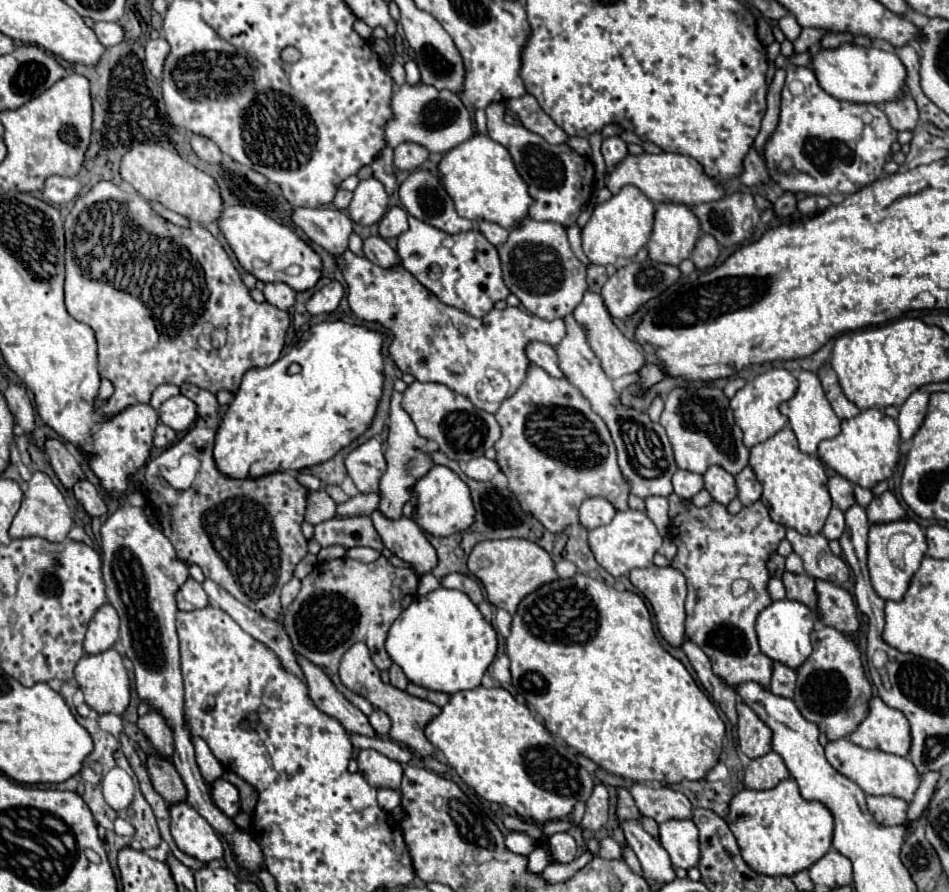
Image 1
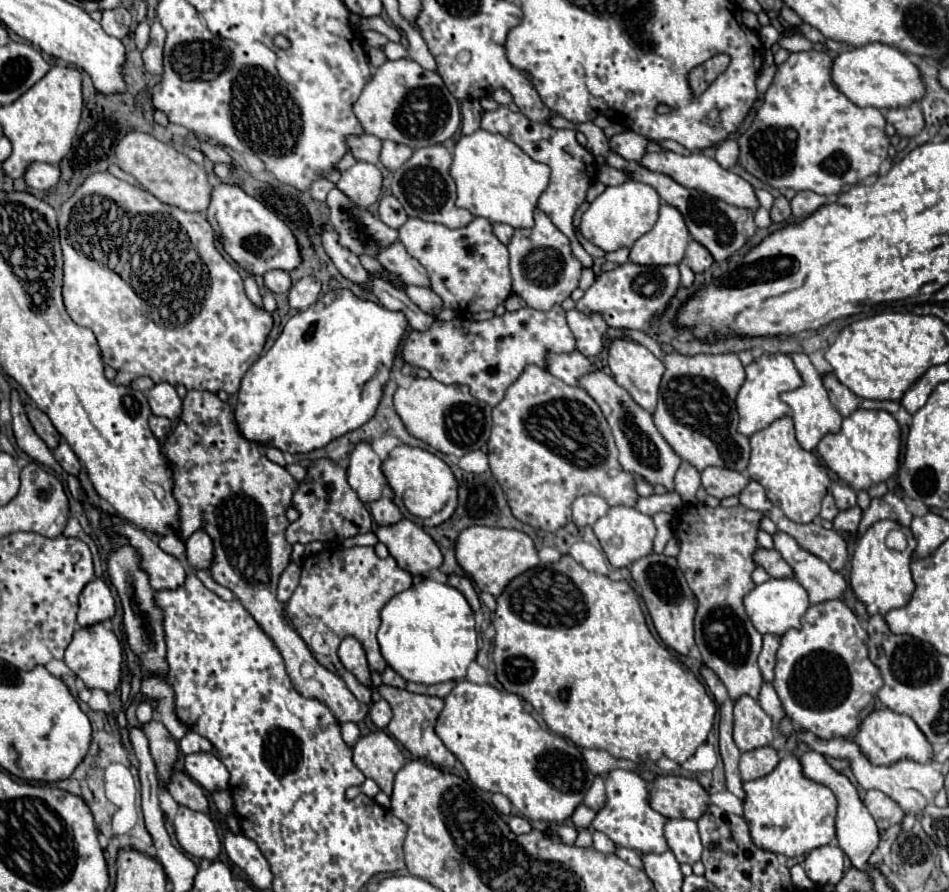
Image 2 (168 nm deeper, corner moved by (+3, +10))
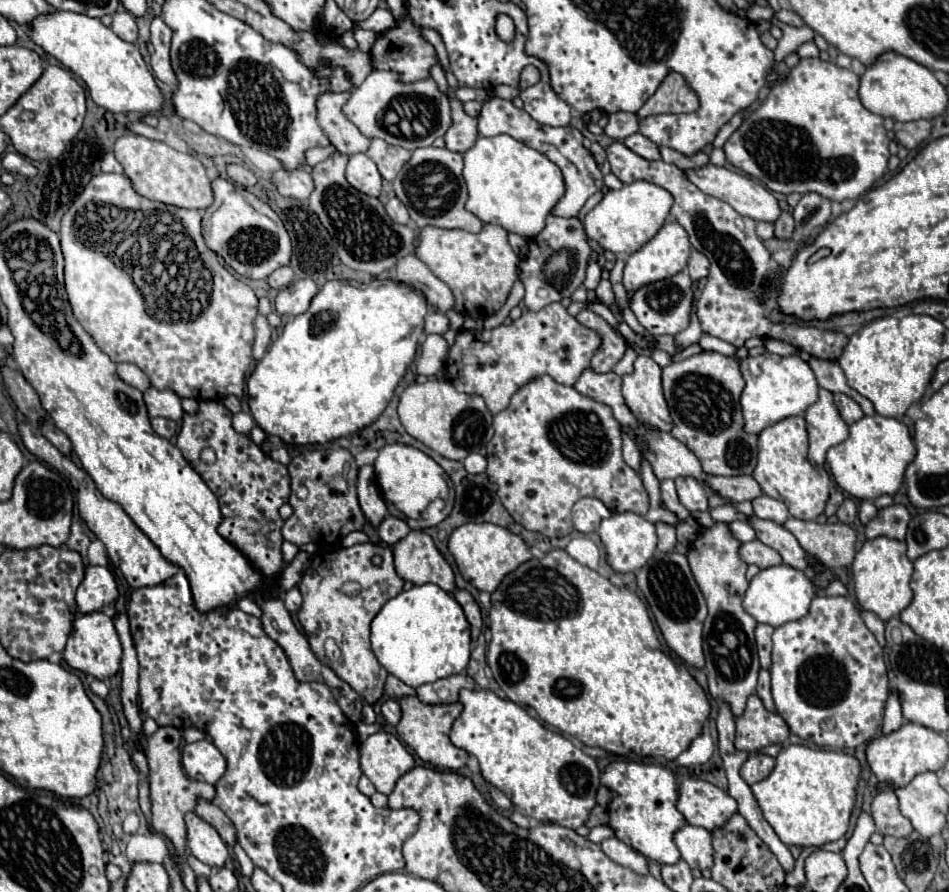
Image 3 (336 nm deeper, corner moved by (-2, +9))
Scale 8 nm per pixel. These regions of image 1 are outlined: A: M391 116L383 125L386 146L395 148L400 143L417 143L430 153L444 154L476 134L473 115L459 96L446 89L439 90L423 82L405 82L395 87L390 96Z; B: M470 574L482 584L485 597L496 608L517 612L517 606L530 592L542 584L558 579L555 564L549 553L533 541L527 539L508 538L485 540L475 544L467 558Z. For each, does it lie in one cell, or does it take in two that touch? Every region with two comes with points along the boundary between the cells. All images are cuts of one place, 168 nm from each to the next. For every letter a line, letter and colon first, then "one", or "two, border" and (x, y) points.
A: one
B: one

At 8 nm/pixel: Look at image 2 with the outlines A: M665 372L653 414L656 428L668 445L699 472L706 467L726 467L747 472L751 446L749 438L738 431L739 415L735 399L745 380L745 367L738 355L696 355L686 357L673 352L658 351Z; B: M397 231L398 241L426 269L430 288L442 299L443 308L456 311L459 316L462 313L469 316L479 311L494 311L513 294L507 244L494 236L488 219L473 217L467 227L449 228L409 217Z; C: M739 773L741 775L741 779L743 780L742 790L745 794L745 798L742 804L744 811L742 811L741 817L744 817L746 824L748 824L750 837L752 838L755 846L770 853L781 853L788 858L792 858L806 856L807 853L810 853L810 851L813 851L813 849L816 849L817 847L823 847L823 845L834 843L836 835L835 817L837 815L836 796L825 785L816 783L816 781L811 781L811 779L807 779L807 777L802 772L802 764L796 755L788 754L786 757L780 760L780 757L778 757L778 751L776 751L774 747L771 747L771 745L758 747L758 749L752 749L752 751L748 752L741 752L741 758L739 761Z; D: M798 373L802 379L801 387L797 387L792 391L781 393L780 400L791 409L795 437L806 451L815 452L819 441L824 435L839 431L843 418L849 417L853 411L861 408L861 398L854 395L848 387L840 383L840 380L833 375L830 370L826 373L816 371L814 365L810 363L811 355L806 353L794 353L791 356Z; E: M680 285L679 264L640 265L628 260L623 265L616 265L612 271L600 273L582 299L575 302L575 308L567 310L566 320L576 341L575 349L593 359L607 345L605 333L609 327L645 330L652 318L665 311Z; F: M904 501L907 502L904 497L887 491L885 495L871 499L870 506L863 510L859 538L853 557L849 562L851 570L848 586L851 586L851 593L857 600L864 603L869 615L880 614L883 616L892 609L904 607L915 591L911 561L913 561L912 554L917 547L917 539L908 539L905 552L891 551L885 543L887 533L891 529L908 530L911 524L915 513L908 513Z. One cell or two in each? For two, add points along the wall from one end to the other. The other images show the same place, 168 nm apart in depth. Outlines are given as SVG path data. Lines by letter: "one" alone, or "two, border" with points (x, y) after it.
A: one
B: one
C: two, border (780, 760), (769, 773), (758, 778), (743, 781)
D: two, border (822, 373), (822, 383), (828, 398), (842, 418)
E: two, border (575, 309), (586, 314), (598, 313), (608, 327)
F: two, border (904, 528), (897, 520), (886, 518), (877, 520), (859, 536)

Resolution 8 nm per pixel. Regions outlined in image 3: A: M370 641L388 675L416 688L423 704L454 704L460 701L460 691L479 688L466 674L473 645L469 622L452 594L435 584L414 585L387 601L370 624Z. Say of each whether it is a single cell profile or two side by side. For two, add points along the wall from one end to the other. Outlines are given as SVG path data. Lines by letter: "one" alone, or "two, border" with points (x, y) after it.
A: two, border (465, 671), (422, 683), (416, 688)

